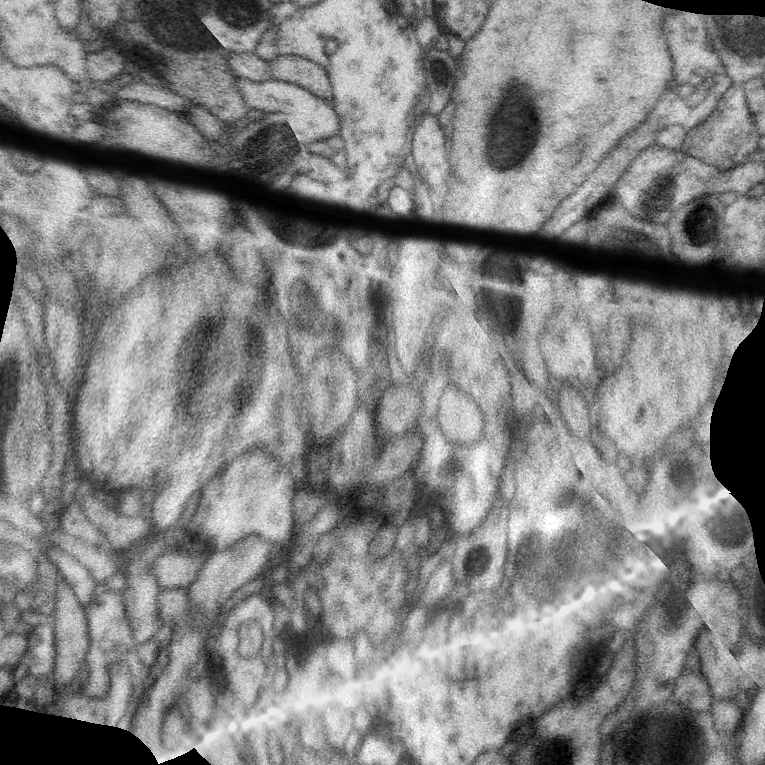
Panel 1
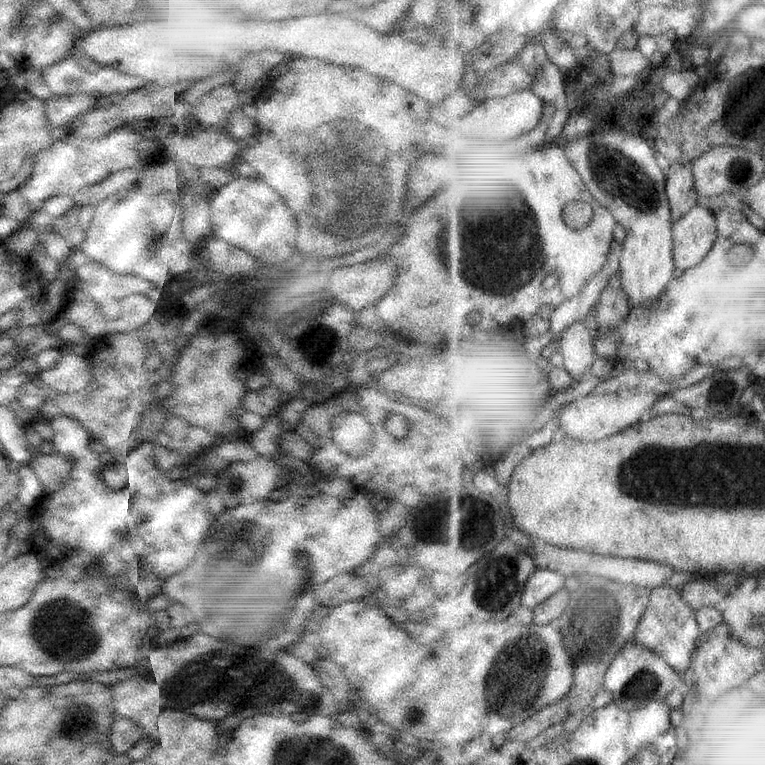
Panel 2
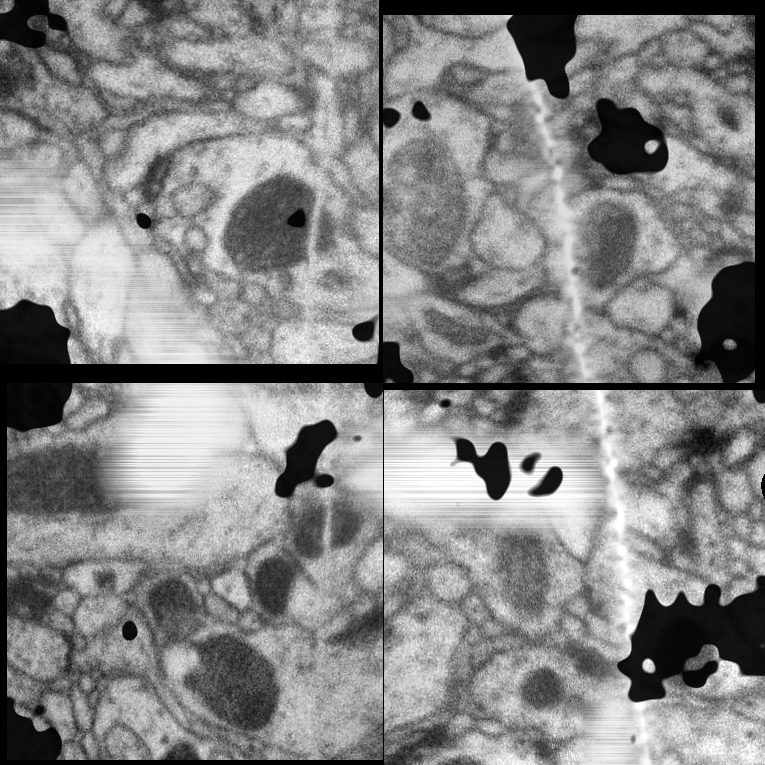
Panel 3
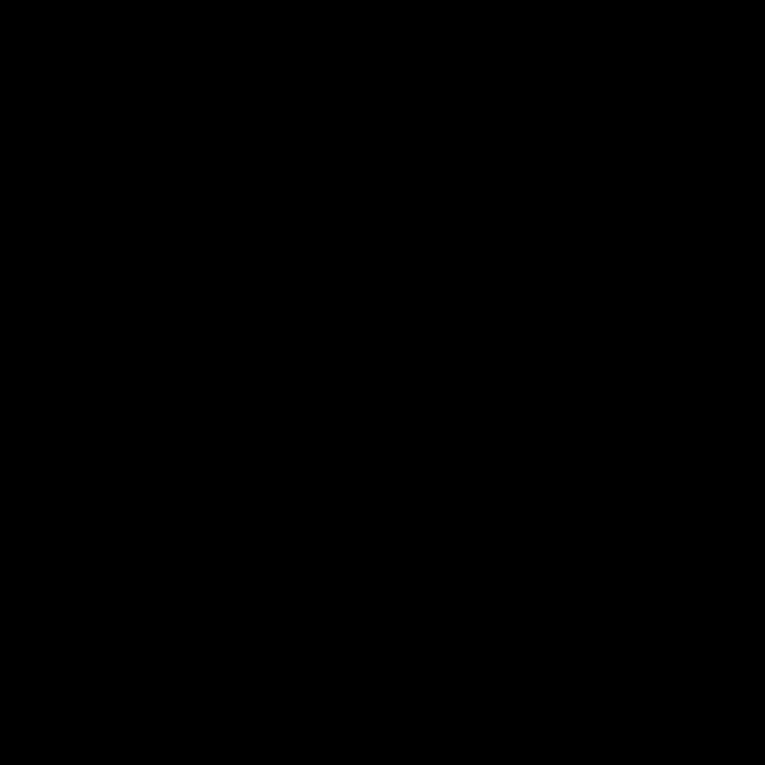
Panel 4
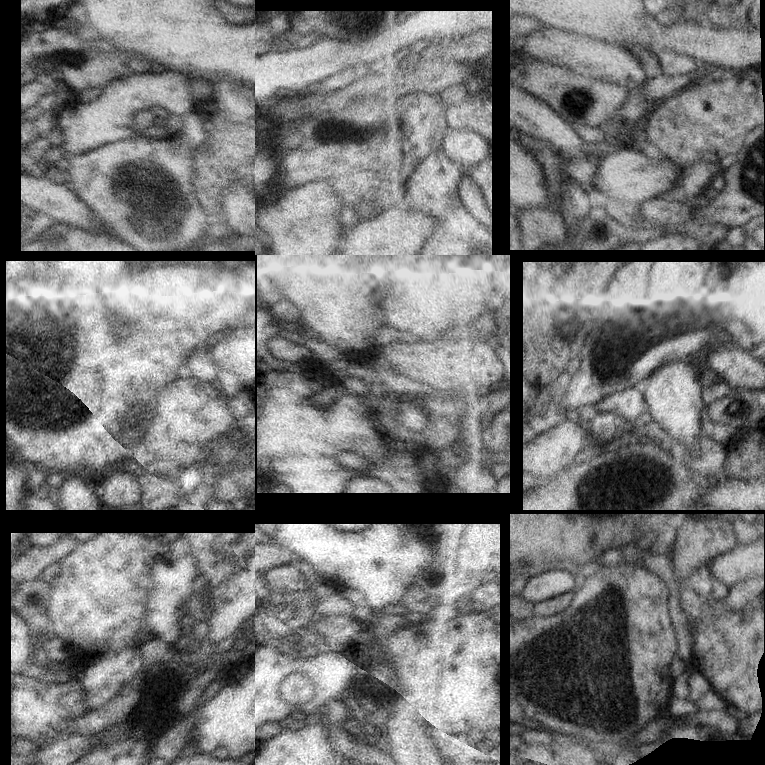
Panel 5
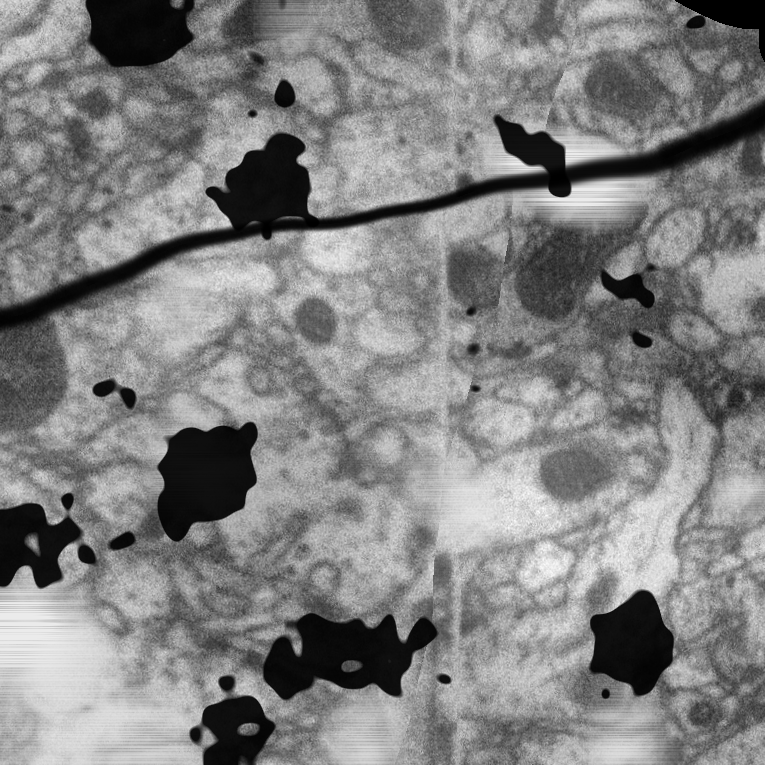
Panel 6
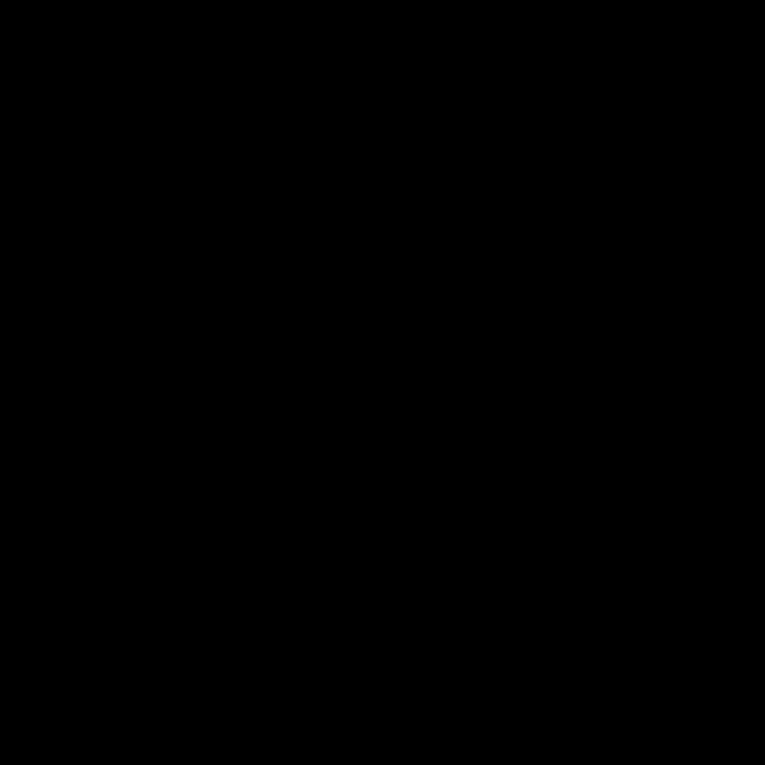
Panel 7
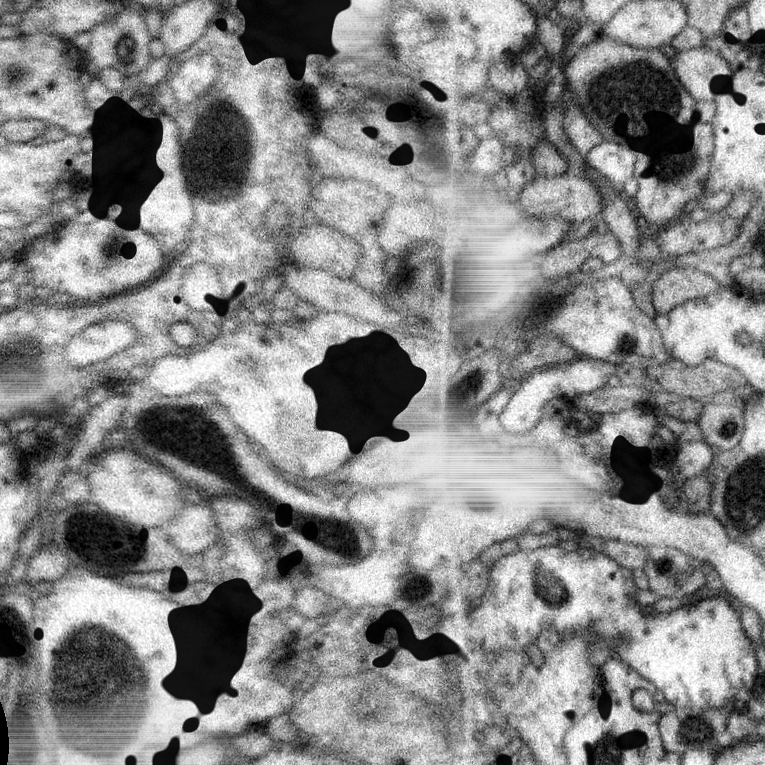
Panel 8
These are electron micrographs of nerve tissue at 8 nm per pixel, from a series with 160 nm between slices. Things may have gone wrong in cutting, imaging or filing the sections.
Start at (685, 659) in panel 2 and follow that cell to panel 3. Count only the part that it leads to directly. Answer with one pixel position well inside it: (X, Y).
(95, 613)

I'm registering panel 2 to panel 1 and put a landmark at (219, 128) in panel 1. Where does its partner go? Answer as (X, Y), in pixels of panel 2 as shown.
(652, 142)

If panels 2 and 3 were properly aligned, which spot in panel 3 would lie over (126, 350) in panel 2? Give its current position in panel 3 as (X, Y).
(629, 350)

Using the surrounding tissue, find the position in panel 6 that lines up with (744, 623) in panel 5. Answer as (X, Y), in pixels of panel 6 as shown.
(745, 603)

